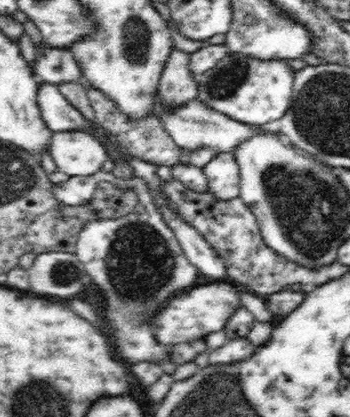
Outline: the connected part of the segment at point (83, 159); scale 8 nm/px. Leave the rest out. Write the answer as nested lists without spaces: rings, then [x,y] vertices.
[[[80,129],[53,131],[49,145],[57,169],[70,177],[71,174],[93,174],[109,158],[100,140]]]

